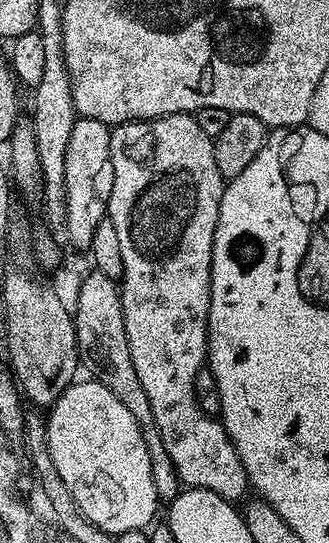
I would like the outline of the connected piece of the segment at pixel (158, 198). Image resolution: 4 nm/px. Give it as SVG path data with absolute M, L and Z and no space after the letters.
M172 113L168 117L153 117L150 121L128 121L124 125L117 125L112 129L110 139L110 155L114 163L114 175L112 176L112 190L108 196L107 220L114 223L118 230L118 240L122 246L122 267L124 276L120 298L122 299L122 315L126 323L126 339L130 343L130 359L134 359L134 371L138 371L138 380L142 382L142 388L146 390L146 399L150 399L150 411L152 412L152 424L155 425L162 443L166 447L166 455L170 455L170 463L174 463L176 474L181 486L189 489L205 489L222 495L222 499L233 503L245 500L244 492L249 492L248 476L238 459L238 451L234 443L228 437L223 424L217 418L207 417L198 407L198 399L194 391L194 379L198 371L205 368L208 355L208 316L210 315L210 283L212 282L212 244L214 233L218 227L218 215L220 204L224 194L226 178L218 171L218 163L214 163L213 138L198 127L195 116L187 113Z

